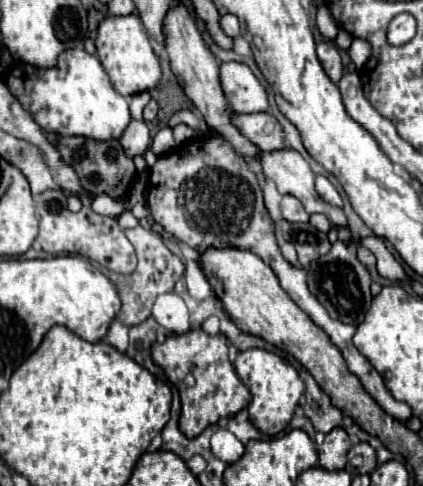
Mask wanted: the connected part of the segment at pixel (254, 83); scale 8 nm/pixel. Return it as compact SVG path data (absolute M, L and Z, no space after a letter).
M241 62L221 64L221 88L227 104L235 112L267 112L267 92L249 66Z

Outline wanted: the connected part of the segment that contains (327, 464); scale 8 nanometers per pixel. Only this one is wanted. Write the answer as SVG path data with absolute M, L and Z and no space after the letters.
M335 428L325 434L323 444L319 446L319 466L325 470L341 470L347 464L349 452L349 436L343 428Z

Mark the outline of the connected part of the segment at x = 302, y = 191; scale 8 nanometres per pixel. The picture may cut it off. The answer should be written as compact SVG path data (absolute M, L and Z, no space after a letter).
M281 148L281 150L271 150L271 152L263 152L263 150L261 150L261 152L257 154L257 160L261 162L261 172L263 172L263 176L265 176L267 180L275 182L275 186L277 186L277 190L279 190L281 194L291 194L291 196L299 198L301 204L305 206L305 210L307 210L309 214L313 214L313 212L325 214L333 226L347 226L347 218L345 218L343 210L341 210L341 208L335 208L335 206L327 206L327 202L323 202L323 200L315 194L315 186L313 186L315 174L311 172L309 164L305 162L305 158L303 158L297 150L293 150L293 148Z

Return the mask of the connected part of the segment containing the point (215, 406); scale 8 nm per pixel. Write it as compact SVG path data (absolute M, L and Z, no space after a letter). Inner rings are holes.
M203 328L189 330L185 334L171 334L163 344L155 342L151 346L153 362L159 364L167 378L177 386L181 396L181 418L179 428L187 438L199 436L209 424L219 422L219 418L229 418L239 410L247 408L251 394L247 386L239 380L233 364L227 356L227 338L225 334L207 334ZM187 376L193 376L193 384L185 382Z

